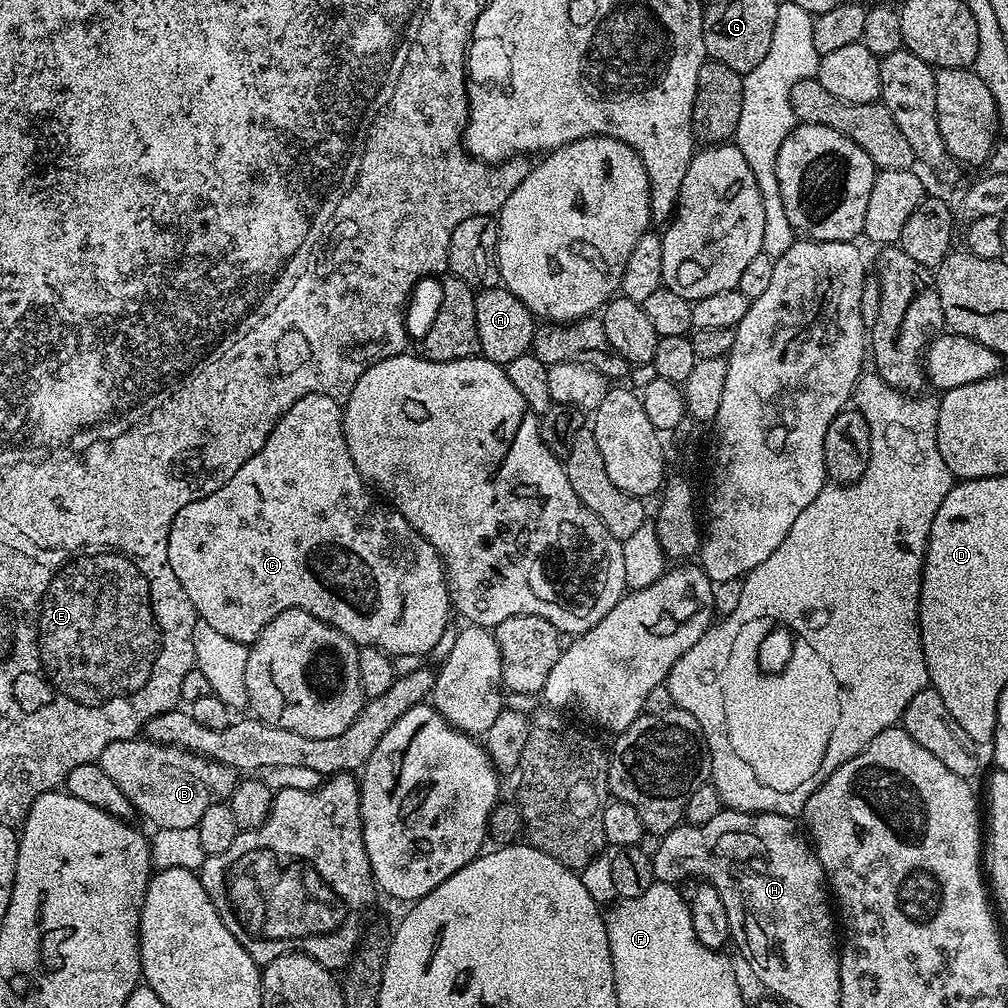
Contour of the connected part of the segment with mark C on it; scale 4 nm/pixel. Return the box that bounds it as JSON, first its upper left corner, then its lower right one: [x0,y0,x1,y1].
[168,392,454,658]

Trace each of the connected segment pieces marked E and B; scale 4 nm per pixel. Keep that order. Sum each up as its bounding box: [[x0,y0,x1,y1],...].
[[32,544,164,712],[98,738,238,829]]

